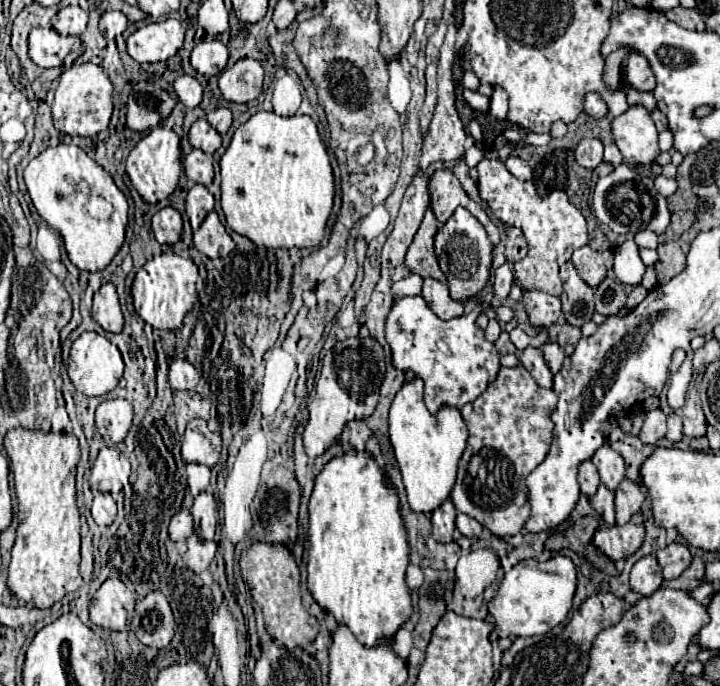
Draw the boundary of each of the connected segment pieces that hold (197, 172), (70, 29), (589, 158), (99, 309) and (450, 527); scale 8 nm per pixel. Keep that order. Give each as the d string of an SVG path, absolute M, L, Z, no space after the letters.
M192 149L184 157L184 173L186 173L188 181L192 181L192 183L210 185L212 179L214 179L212 155L208 155L208 153L200 151L200 149Z
M70 5L66 9L60 9L56 17L52 19L52 27L60 35L82 35L86 31L88 13L80 9L80 5Z
M582 139L576 147L576 161L582 167L594 169L602 163L602 143L600 139Z
M104 283L94 293L92 317L94 317L96 323L102 325L104 331L110 331L110 333L120 333L122 331L124 315L122 315L122 309L120 309L116 287L112 283Z
M446 499L438 509L432 511L432 527L434 527L434 539L448 543L452 541L454 533L454 521L456 521L456 509L452 505L452 499Z

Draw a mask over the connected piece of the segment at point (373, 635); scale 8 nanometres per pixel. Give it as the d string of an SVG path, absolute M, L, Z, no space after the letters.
M356 451L330 459L316 475L310 495L310 549L308 549L308 589L320 607L330 611L336 621L346 623L354 637L366 645L392 639L398 627L410 617L410 589L404 581L408 565L408 533L400 515L400 501L390 477L368 451Z

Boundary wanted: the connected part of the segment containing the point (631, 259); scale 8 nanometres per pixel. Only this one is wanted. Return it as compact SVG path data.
M624 241L614 253L614 275L624 285L640 285L646 267L638 255L638 245Z

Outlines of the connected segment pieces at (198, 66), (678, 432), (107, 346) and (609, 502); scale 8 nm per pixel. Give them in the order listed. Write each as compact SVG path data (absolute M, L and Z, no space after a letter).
M202 41L190 53L190 65L204 77L218 75L228 61L228 49L222 41Z
M676 413L668 415L668 431L666 431L668 441L680 441L682 439L682 423Z
M94 331L82 333L72 343L70 359L68 359L68 377L80 393L84 393L88 397L100 397L100 395L110 393L118 385L122 371L124 371L124 363L122 363L122 355L120 355L118 347L114 343L110 343L104 335L98 335Z
M600 485L598 493L590 499L590 505L596 509L596 513L602 517L606 525L614 525L614 493L610 489Z

